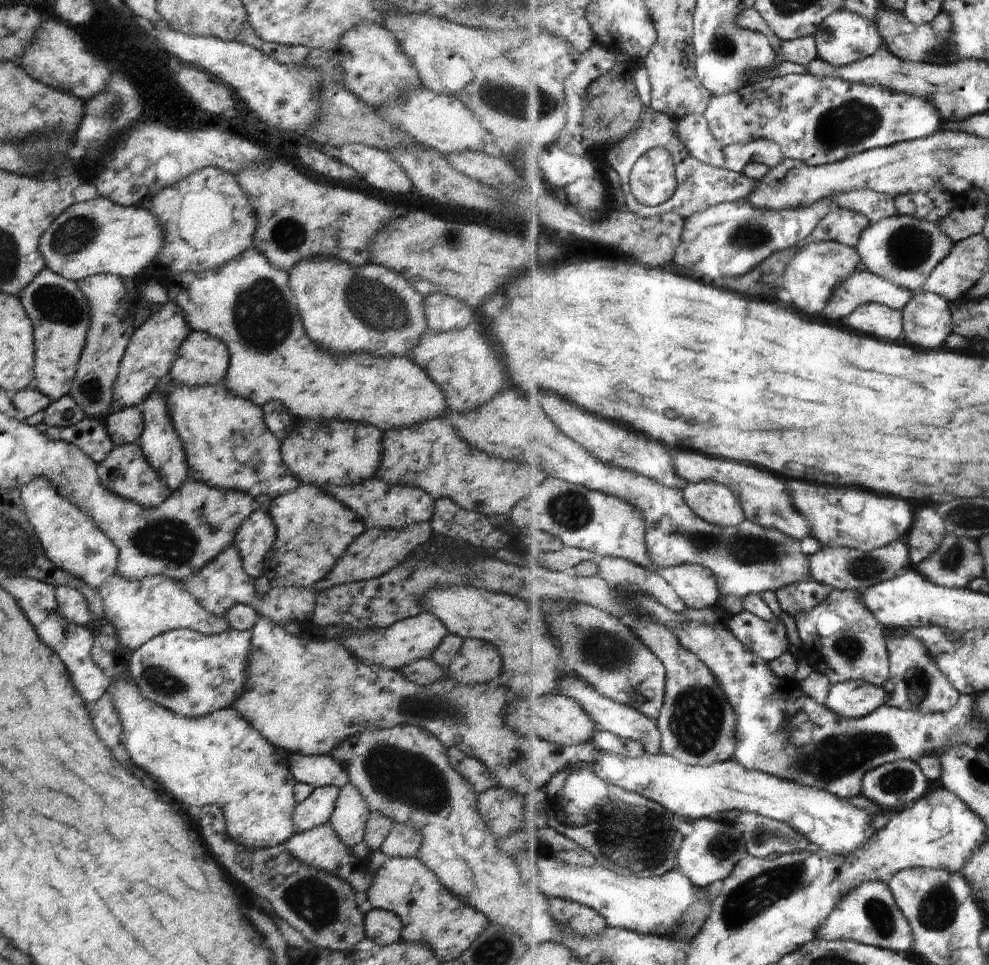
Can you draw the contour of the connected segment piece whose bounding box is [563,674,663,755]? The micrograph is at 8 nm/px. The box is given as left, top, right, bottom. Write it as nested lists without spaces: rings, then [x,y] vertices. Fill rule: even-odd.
[[[563,674],[563,688],[568,688],[570,696],[574,696],[578,702],[581,702],[591,712],[600,729],[612,731],[627,739],[639,740],[645,744],[648,753],[659,755],[663,752],[663,734],[656,719],[650,718],[647,714],[640,712],[640,710],[633,706],[605,697],[582,679],[576,679],[575,677]]]

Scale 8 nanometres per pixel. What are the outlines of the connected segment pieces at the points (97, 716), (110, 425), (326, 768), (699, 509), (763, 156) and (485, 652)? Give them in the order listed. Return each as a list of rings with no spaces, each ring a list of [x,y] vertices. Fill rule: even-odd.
[[[108,692],[90,706],[90,718],[94,722],[94,728],[108,748],[114,748],[120,742],[120,734],[123,734],[118,712],[114,708],[113,698]]]
[[[130,407],[104,418],[108,436],[115,445],[138,442],[144,430],[144,419],[139,407]]]
[[[290,754],[287,757],[296,783],[304,783],[314,788],[338,787],[341,789],[349,783],[348,773],[330,755],[307,757],[301,754]]]
[[[716,481],[690,483],[684,492],[694,512],[712,524],[733,527],[748,520],[739,496],[725,484]]]
[[[758,139],[753,143],[730,145],[727,152],[727,166],[737,173],[744,173],[752,163],[764,163],[772,168],[781,165],[786,156],[782,147],[768,139]]]
[[[463,639],[458,654],[446,668],[446,675],[463,685],[500,679],[503,660],[499,650],[480,639]]]

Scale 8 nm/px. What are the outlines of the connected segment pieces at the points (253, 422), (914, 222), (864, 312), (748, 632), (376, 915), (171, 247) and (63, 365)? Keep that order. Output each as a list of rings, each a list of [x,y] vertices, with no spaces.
[[[169,379],[163,381],[167,405],[174,428],[180,437],[188,465],[188,480],[200,481],[210,486],[245,492],[254,500],[265,495],[271,499],[298,488],[300,482],[291,475],[281,455],[281,442],[266,426],[263,410],[251,400],[235,395],[224,382],[204,387],[175,385]]]
[[[896,215],[889,219],[882,219],[873,223],[862,235],[861,243],[856,247],[862,255],[863,261],[872,273],[897,284],[902,288],[909,288],[915,293],[922,291],[933,272],[952,255],[955,242],[946,233],[928,219],[921,219],[914,215]]]
[[[868,303],[854,312],[854,316],[850,315],[848,324],[864,334],[898,342],[905,334],[905,312],[880,303]]]
[[[744,611],[732,615],[728,626],[748,648],[770,663],[790,651],[788,628],[779,618],[768,620]]]
[[[372,909],[363,918],[365,936],[376,945],[387,945],[401,940],[402,921],[392,911]]]
[[[206,167],[190,173],[176,184],[161,189],[145,203],[148,210],[156,216],[162,227],[162,246],[152,262],[152,272],[161,277],[182,271],[200,272],[223,265],[238,253],[252,246],[253,234],[257,225],[254,207],[247,193],[237,183],[235,176],[225,170]]]
[[[44,267],[30,284],[23,288],[18,297],[33,326],[34,343],[34,387],[50,400],[58,400],[70,394],[72,383],[77,371],[77,362],[85,345],[90,324],[90,307],[86,297],[75,281],[66,280],[58,273]]]

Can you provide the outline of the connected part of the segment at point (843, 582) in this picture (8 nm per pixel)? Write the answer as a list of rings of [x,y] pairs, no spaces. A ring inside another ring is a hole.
[[[902,541],[873,551],[863,551],[841,546],[827,546],[809,555],[811,576],[822,584],[841,591],[863,591],[880,582],[889,581],[902,574],[904,568],[912,568],[911,552]]]

